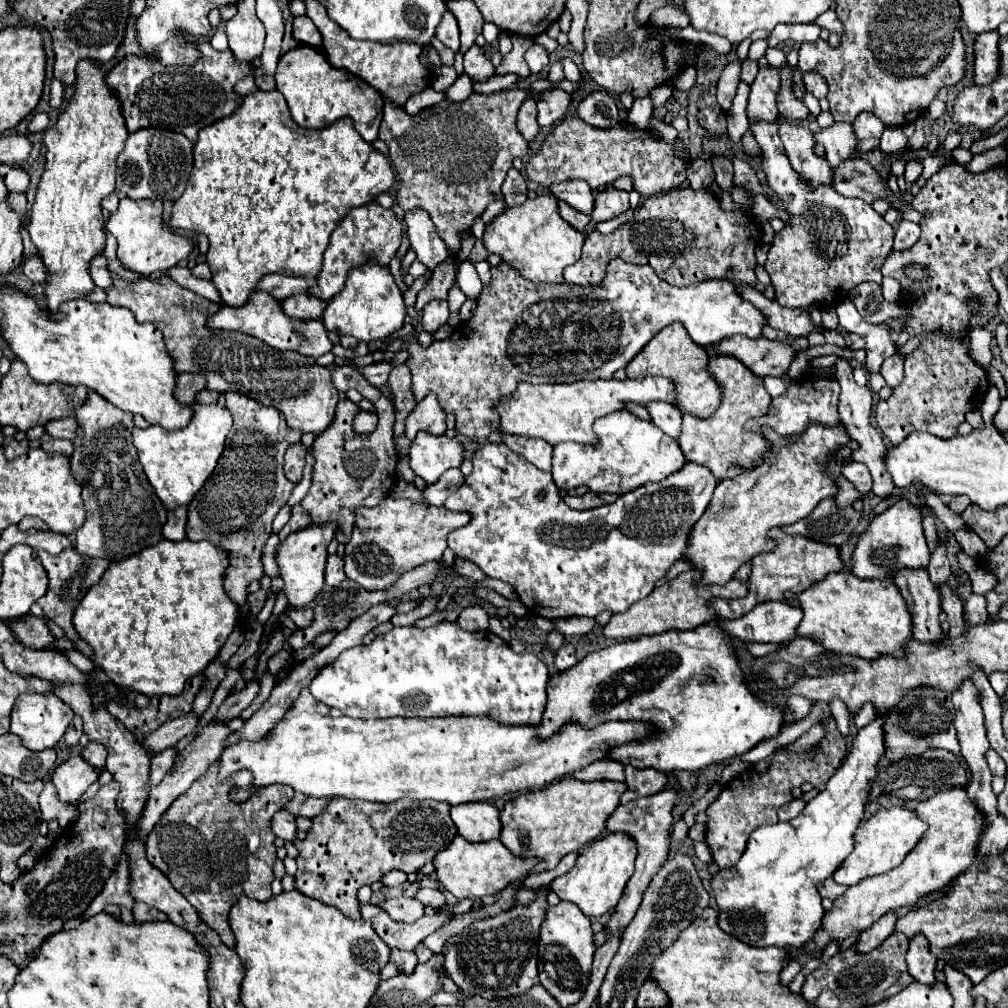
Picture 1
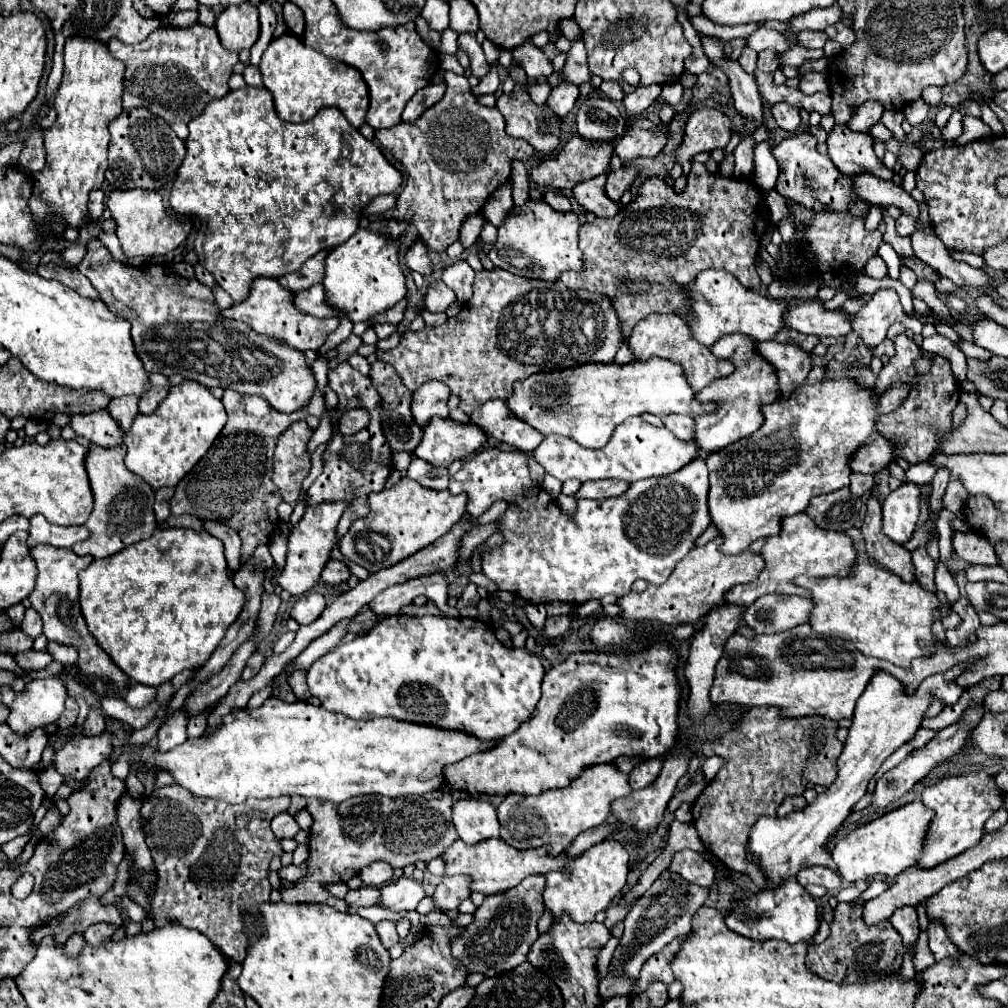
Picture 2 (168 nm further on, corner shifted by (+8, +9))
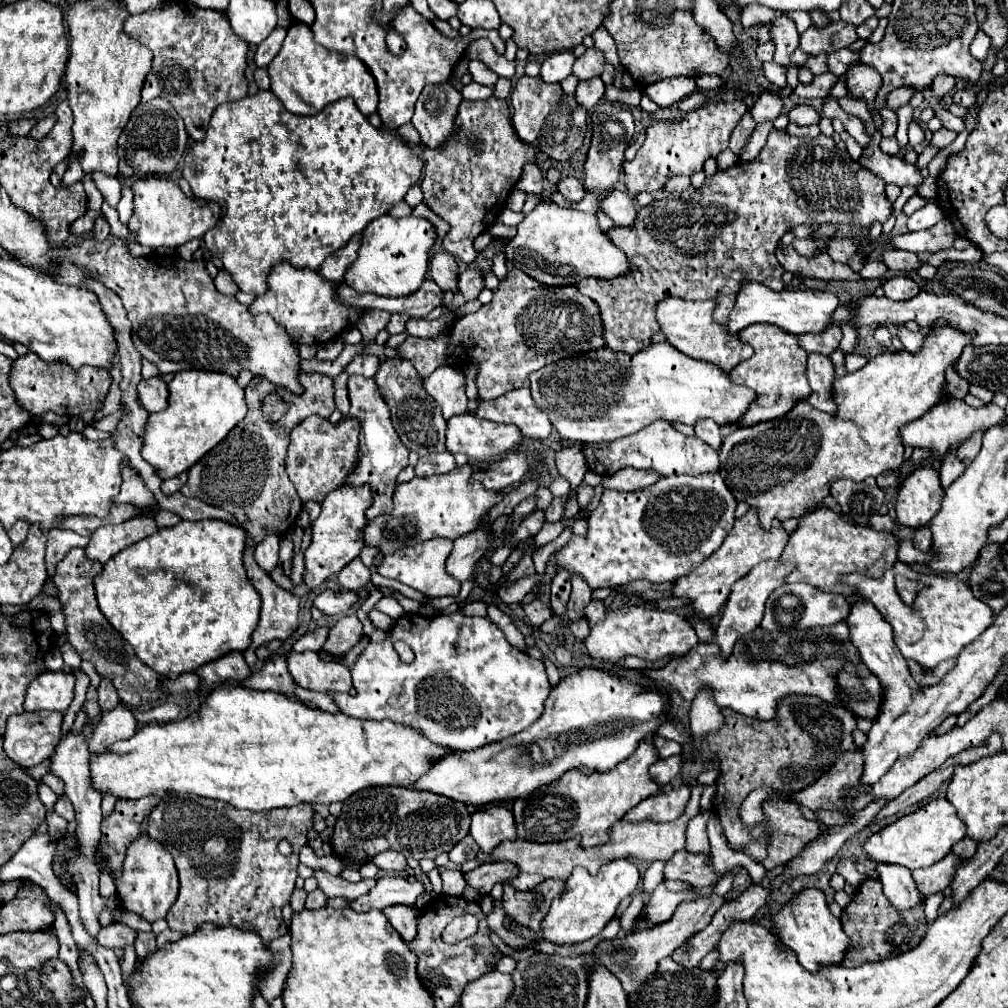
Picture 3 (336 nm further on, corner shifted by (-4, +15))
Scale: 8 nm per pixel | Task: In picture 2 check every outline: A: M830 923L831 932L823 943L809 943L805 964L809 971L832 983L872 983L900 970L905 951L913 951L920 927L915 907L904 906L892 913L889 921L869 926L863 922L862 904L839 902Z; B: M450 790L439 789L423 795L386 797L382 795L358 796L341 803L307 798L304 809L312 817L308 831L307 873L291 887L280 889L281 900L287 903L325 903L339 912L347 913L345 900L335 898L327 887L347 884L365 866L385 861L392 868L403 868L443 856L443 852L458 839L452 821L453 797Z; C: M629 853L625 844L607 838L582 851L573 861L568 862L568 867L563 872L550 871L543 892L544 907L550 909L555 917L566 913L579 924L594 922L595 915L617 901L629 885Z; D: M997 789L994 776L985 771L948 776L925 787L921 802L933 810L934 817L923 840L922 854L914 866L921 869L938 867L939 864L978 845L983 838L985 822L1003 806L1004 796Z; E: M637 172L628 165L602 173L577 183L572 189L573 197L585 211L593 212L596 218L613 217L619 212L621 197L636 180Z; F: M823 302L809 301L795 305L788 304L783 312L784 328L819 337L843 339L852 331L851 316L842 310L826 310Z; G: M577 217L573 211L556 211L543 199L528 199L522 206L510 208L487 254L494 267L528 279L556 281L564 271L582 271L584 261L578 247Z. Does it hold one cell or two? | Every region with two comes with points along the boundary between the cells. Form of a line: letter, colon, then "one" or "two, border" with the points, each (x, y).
A: two, border (889, 920), (901, 938), (901, 943), (905, 950)
B: one
C: one
D: one
E: two, border (608, 172), (603, 188), (604, 193), (610, 200), (619, 204)
F: one
G: one

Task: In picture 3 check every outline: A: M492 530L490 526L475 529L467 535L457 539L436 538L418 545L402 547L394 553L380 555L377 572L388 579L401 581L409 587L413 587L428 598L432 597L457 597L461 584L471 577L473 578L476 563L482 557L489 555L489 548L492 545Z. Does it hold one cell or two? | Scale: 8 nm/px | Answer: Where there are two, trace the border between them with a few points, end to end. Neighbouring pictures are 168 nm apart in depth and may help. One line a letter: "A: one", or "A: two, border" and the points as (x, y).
A: two, border (454, 540), (451, 551), (445, 561), (445, 569), (461, 583)

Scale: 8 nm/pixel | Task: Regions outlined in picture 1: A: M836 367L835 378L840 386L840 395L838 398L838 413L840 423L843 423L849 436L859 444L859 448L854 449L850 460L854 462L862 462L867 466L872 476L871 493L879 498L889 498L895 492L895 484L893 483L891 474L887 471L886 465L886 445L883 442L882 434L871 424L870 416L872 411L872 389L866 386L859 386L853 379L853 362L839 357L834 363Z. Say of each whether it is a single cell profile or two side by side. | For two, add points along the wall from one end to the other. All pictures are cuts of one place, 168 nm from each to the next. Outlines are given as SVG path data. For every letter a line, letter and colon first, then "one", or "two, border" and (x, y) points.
A: one

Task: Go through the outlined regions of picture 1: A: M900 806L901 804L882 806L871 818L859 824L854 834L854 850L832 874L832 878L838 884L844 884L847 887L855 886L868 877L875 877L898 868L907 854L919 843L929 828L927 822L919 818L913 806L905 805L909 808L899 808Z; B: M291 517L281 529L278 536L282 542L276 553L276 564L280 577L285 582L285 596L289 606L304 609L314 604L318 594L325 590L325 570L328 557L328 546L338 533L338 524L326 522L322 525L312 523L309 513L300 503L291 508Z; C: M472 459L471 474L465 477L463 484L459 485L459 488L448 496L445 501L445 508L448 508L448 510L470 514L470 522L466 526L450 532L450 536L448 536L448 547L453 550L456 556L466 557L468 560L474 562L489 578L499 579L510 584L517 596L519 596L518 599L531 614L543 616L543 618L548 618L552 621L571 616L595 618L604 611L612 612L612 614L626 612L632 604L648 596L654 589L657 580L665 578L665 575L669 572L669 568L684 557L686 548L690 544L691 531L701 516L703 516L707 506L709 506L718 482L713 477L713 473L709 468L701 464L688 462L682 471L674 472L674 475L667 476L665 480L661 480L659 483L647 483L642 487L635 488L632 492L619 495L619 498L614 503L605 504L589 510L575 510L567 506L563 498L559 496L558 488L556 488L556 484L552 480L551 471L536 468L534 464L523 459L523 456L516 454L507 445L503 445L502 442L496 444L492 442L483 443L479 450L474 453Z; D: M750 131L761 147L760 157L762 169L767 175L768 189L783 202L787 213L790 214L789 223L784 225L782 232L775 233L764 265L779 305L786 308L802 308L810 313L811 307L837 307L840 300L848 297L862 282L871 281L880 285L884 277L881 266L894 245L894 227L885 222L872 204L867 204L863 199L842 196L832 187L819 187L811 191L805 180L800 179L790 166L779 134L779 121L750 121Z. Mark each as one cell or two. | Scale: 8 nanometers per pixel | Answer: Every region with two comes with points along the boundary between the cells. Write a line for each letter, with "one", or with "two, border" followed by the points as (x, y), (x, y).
A: one
B: two, border (311, 523), (293, 531), (283, 542)
C: one
D: one

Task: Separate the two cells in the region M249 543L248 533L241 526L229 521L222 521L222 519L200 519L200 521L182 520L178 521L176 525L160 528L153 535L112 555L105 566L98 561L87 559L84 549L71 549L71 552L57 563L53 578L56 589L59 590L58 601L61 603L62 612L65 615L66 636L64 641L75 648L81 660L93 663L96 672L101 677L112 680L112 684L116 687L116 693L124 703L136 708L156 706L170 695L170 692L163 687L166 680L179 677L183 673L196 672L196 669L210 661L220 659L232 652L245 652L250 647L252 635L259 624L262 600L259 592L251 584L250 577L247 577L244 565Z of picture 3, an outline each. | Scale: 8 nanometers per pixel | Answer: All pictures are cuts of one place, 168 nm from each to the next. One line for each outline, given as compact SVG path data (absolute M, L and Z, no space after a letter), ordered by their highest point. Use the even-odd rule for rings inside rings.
M222 519L182 520L112 555L94 586L99 610L133 646L141 661L159 675L170 678L196 672L202 665L232 652L245 652L260 620L261 595L247 577L244 558L248 533Z
M81 548L71 549L71 552L57 563L53 582L59 590L58 601L65 615L66 636L64 641L75 648L81 660L93 663L96 672L101 677L112 680L116 693L124 703L136 708L156 706L170 695L170 692L163 687L164 682L169 678L159 675L144 661L141 661L133 646L122 637L119 631L114 629L99 610L94 579L102 572L103 567L104 565L98 561L87 559L84 549Z

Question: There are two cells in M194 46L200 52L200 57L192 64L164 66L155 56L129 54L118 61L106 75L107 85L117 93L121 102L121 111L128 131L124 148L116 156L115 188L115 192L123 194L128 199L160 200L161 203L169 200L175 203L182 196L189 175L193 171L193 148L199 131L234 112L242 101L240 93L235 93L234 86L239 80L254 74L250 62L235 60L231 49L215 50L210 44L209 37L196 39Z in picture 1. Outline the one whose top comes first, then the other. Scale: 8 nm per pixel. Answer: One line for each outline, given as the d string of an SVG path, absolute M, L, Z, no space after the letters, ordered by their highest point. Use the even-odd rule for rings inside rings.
M209 37L196 39L194 46L200 52L200 57L192 64L164 66L155 56L129 54L109 70L106 82L119 97L128 133L137 132L143 128L163 128L184 134L195 145L200 130L226 118L241 104L242 97L240 93L235 93L234 86L239 80L254 74L252 64L235 60L231 49L215 50L210 44Z
M143 128L128 133L123 150L116 156L116 188L115 192L128 199L169 200L174 202L185 190L189 175L193 171L194 144L184 134L163 128Z

